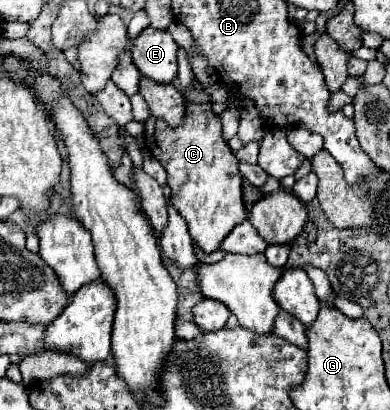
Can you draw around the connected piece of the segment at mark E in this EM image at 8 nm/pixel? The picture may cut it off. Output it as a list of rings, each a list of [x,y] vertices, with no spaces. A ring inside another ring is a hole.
[[[154,27],[144,29],[132,41],[132,61],[138,71],[156,81],[156,83],[172,83],[178,75],[176,61],[178,45],[168,31],[158,31]]]

